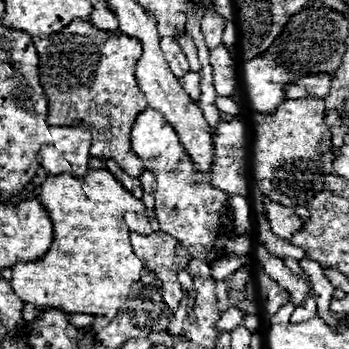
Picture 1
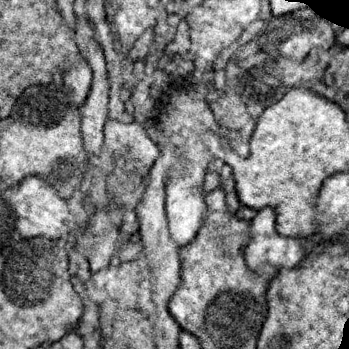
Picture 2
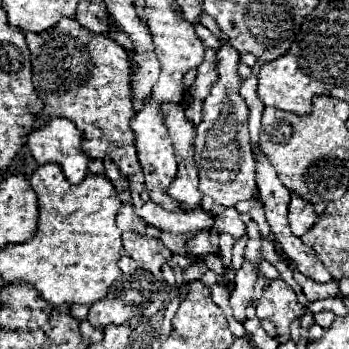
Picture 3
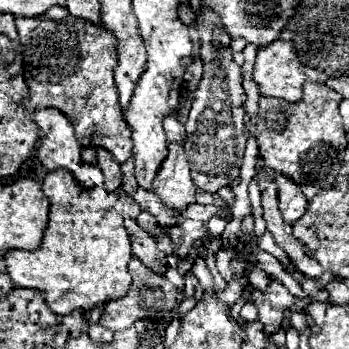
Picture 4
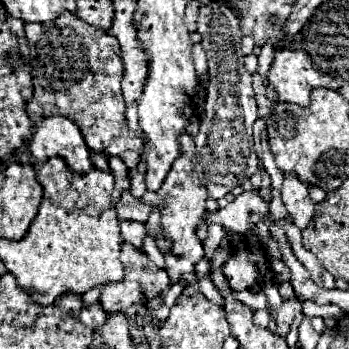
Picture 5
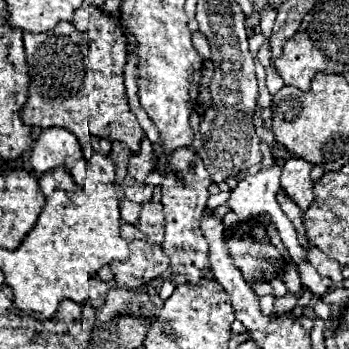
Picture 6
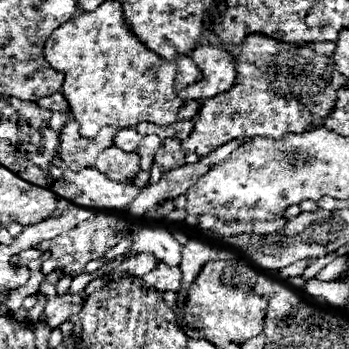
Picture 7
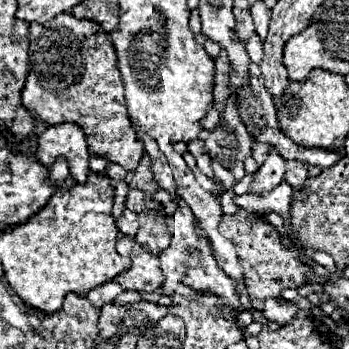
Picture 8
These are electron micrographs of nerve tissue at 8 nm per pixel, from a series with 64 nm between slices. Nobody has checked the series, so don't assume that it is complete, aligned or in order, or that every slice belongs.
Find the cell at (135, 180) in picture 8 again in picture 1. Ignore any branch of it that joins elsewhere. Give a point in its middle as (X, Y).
(147, 179)

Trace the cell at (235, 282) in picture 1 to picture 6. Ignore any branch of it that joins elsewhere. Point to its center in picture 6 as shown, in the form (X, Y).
(284, 306)

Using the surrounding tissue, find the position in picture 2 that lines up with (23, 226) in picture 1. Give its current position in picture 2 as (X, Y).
(348, 202)

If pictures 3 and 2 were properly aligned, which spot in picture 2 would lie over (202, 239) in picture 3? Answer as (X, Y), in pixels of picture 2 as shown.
(176, 104)

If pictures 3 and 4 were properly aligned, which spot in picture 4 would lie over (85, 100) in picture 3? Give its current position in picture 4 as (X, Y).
(76, 91)

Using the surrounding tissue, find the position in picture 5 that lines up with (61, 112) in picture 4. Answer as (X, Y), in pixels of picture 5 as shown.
(70, 121)

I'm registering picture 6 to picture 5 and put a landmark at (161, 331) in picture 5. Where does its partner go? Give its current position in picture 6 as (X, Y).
(163, 318)

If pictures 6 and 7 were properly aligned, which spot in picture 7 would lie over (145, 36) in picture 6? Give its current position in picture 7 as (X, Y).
(297, 156)

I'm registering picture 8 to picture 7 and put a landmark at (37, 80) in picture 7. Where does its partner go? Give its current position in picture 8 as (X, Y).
(74, 322)

